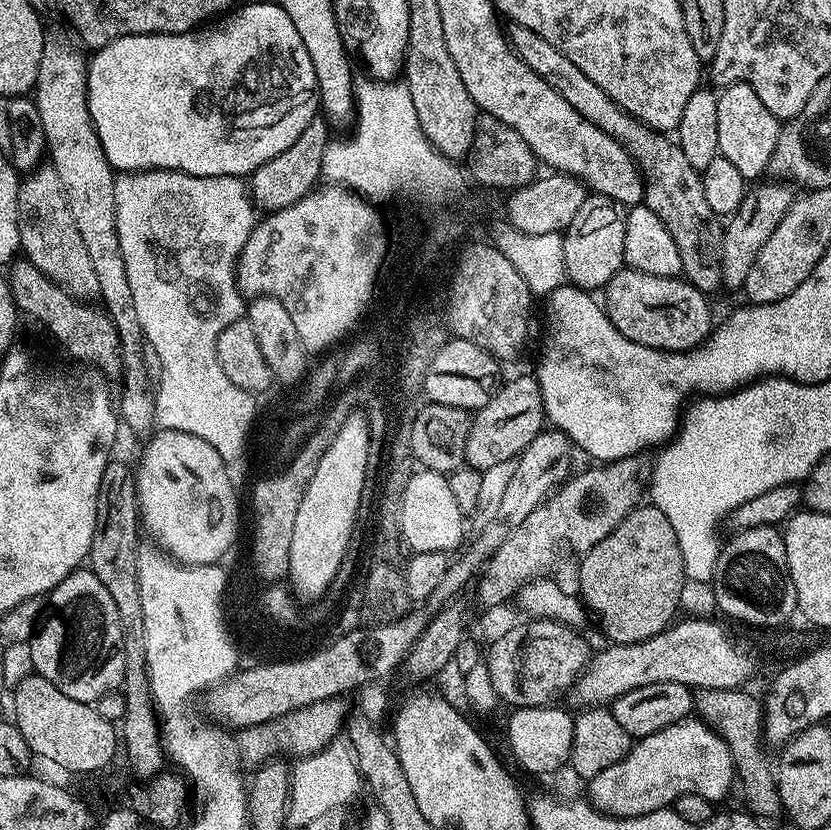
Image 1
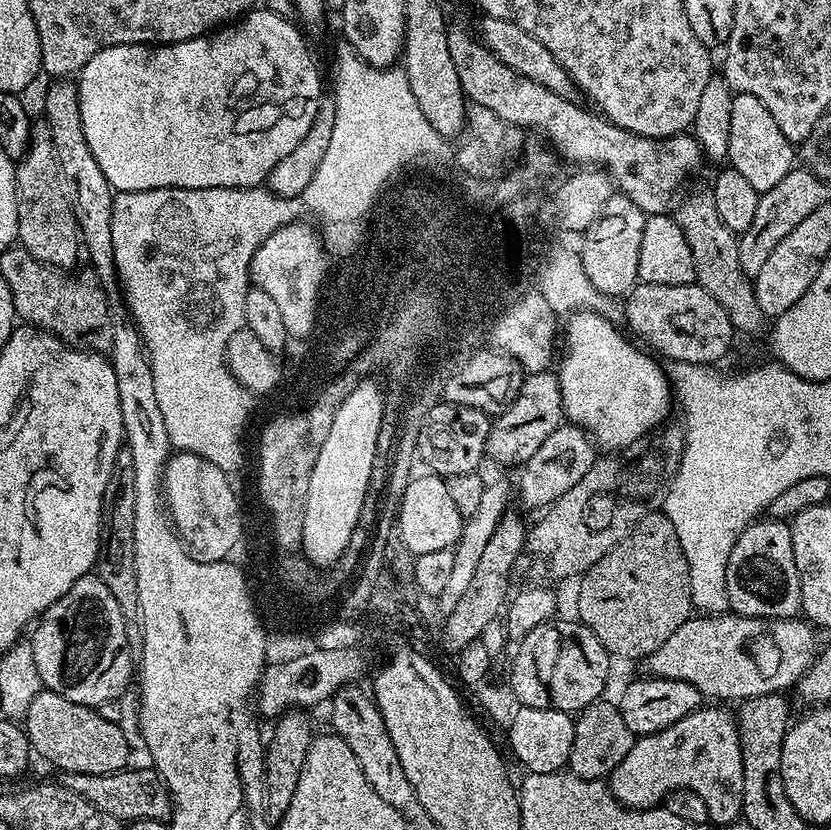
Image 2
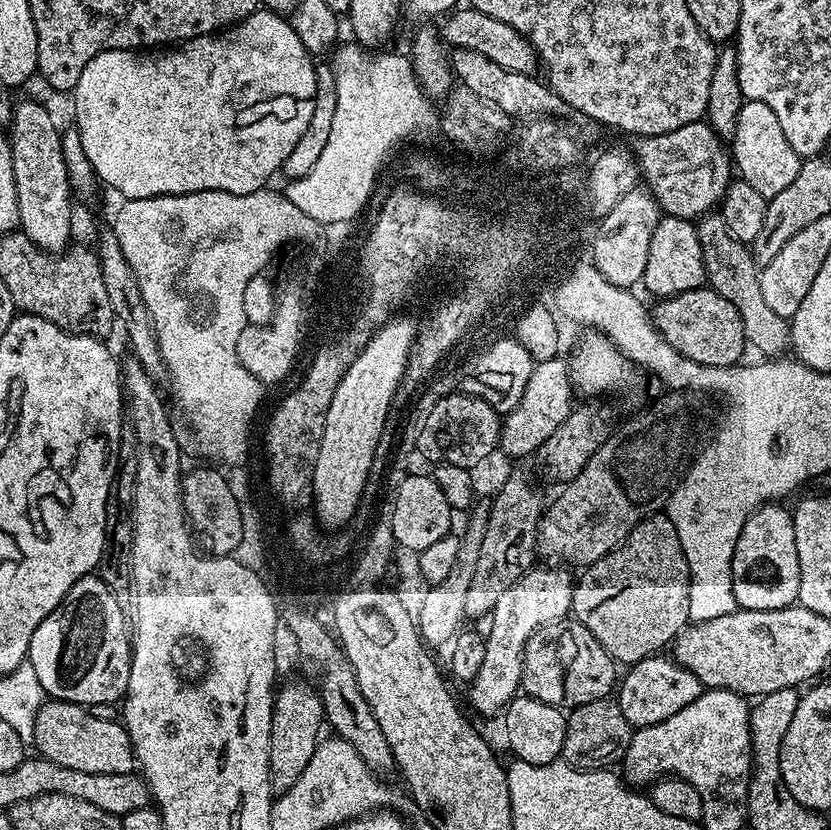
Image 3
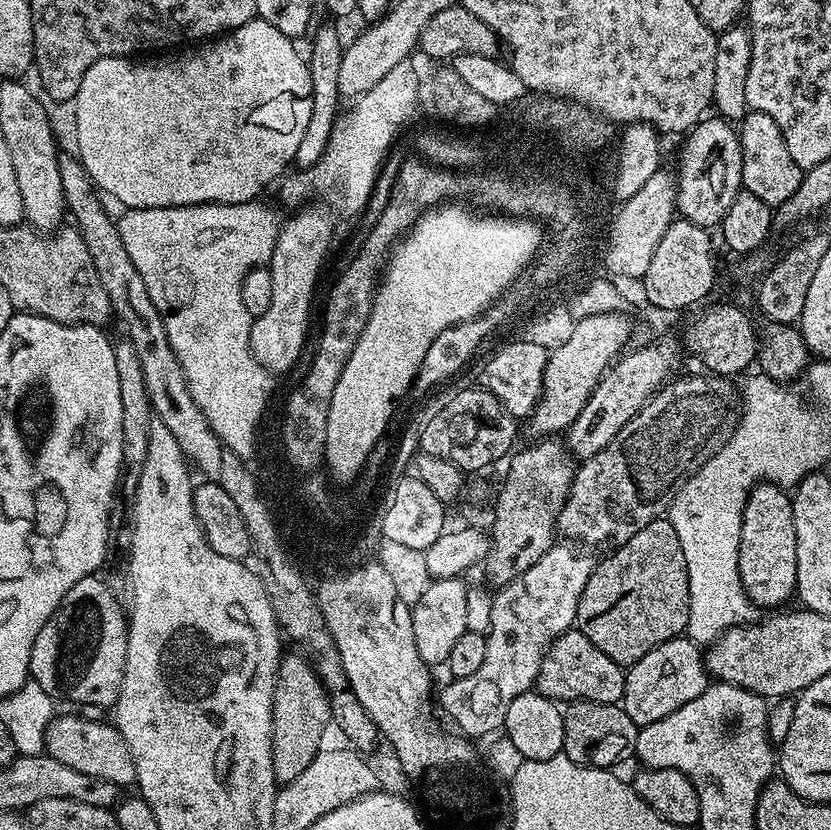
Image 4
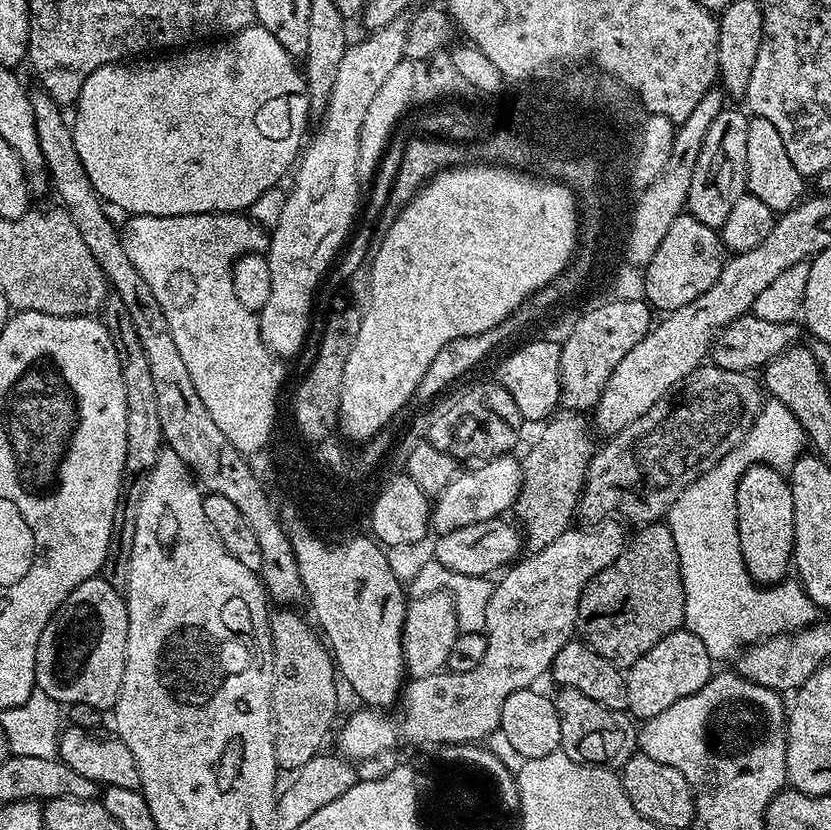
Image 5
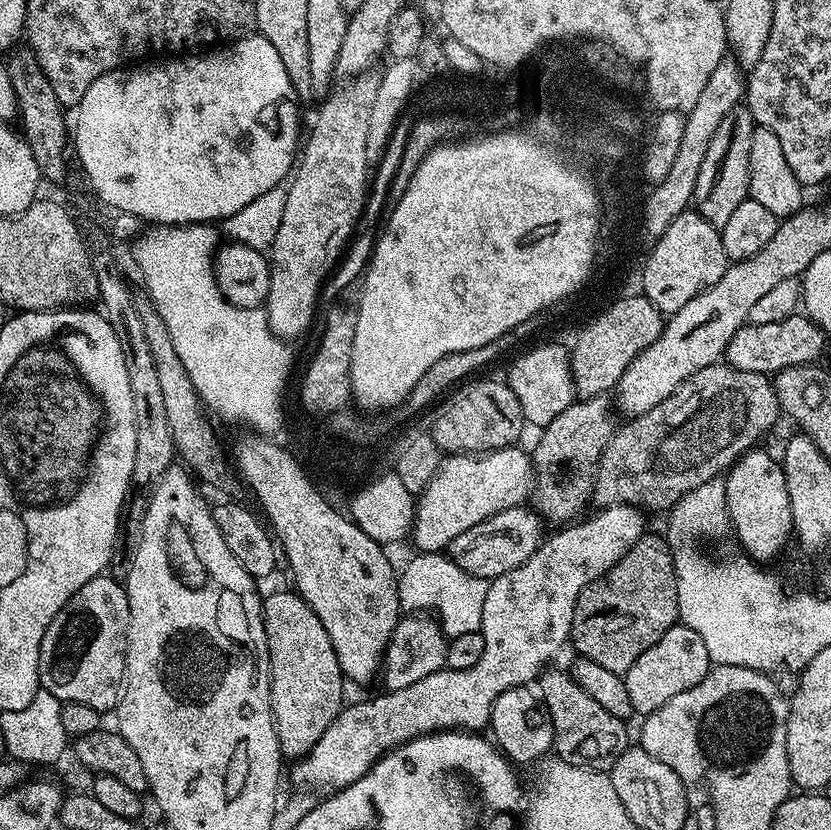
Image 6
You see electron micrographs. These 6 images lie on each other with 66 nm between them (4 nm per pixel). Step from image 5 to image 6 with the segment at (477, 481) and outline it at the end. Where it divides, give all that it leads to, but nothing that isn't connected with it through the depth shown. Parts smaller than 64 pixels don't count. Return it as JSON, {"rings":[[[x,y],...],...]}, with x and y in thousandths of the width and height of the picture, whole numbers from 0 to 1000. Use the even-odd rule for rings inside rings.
{"rings":[[[626,537],[602,540],[598,545],[581,547],[544,547],[501,602],[501,622],[496,625],[493,651],[507,666],[528,666],[538,661],[551,643],[585,629],[604,614],[625,612],[637,601],[643,588],[643,565],[633,543]]]}

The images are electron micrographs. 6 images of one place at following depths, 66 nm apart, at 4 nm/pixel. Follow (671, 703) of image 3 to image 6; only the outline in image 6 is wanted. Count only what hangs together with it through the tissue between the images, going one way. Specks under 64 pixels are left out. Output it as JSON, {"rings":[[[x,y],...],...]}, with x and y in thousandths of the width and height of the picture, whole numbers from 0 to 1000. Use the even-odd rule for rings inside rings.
{"rings":[[[813,751],[782,783],[776,783],[758,802],[758,807],[750,810],[753,833],[758,835],[758,851],[762,859],[771,864],[781,863],[792,851],[801,851],[806,841],[821,836],[821,831],[830,831],[830,827],[840,827],[845,817],[850,817],[853,805],[858,804],[854,788],[850,788],[850,773],[835,764],[824,752]]]}

